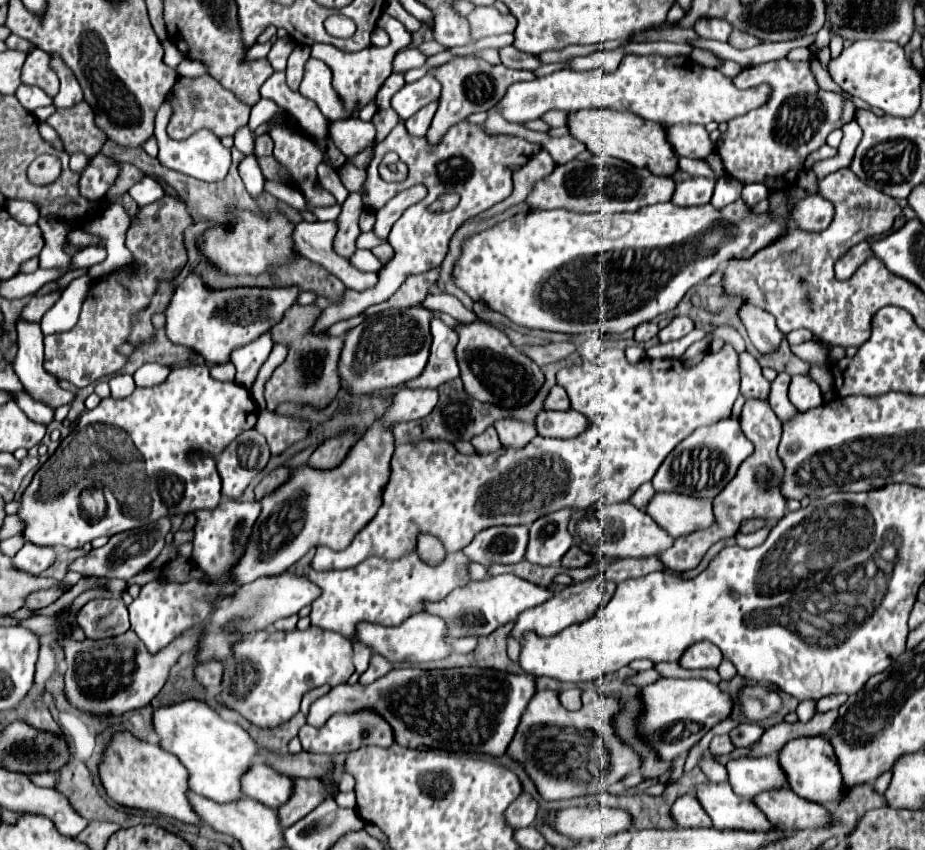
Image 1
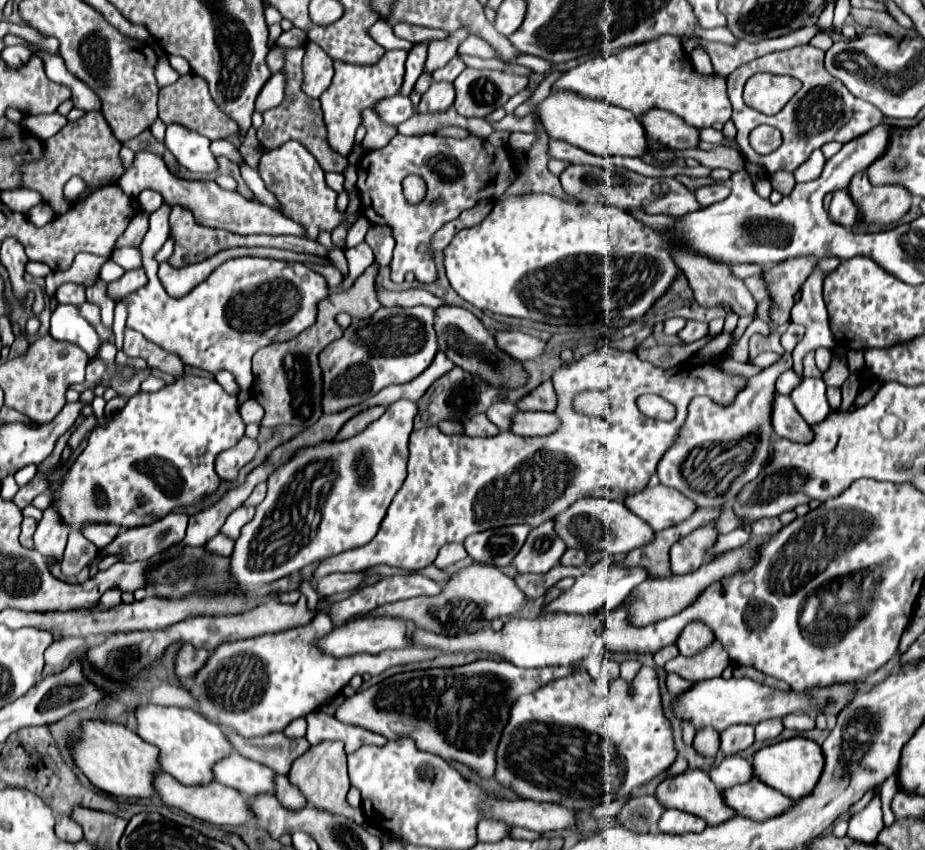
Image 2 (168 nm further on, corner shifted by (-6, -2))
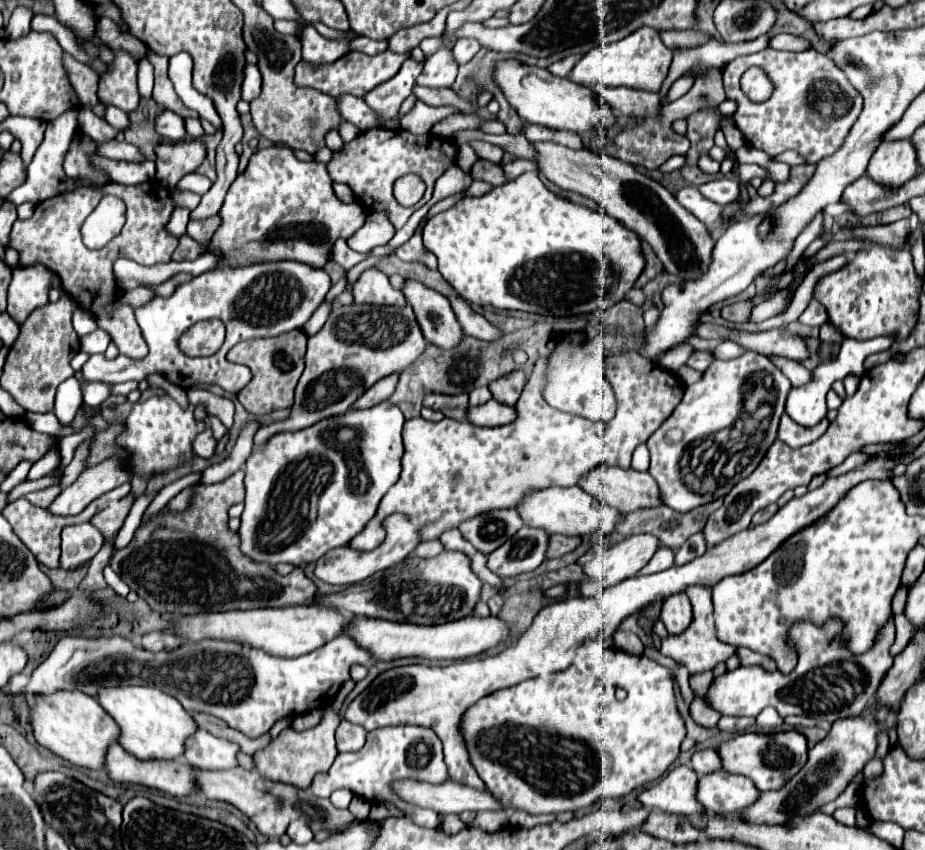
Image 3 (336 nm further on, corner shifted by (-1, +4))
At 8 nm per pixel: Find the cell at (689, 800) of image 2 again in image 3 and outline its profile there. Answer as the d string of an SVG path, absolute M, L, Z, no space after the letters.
M676 766L668 776L658 780L652 788L638 794L638 800L648 810L662 810L680 816L700 816L704 806L696 802L698 774L690 766Z

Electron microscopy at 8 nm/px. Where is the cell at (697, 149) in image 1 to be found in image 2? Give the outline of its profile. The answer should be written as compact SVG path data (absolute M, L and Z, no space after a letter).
M651 108L639 116L639 122L649 140L669 148L693 148L699 142L699 130L685 124L669 110Z

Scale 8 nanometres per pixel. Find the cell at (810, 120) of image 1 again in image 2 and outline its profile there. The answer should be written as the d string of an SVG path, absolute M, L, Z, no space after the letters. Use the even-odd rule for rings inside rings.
M805 44L805 46L791 48L791 50L765 54L753 62L739 66L735 72L731 72L727 76L727 96L733 104L733 122L737 128L737 142L743 148L743 152L747 154L747 158L753 164L767 168L769 174L773 174L777 170L793 172L811 156L813 150L821 148L823 144L827 144L827 142L851 142L853 138L863 136L873 128L873 104L855 98L841 84L841 80L829 76L829 72L823 66L823 58L825 58L823 50ZM757 72L787 74L787 76L793 76L801 82L801 88L797 90L797 94L775 116L765 116L765 114L759 114L757 110L745 110L743 98L741 98L743 84L751 78L751 74L757 74ZM761 124L769 124L769 126L775 126L781 130L783 142L773 154L757 154L753 148L749 148L749 132Z

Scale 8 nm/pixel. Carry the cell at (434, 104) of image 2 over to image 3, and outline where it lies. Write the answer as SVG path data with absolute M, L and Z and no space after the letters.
M438 50L426 60L424 72L418 76L416 84L428 88L450 88L456 80L456 74L458 74L458 64L454 62L452 52Z

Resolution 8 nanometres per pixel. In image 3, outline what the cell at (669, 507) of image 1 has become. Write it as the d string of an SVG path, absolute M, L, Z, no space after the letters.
M594 468L584 482L580 482L580 488L588 494L592 494L594 498L598 498L600 502L614 506L622 512L636 512L636 510L644 510L644 508L656 508L664 502L660 502L660 488L656 486L656 480L648 474L648 472L636 472L636 470L622 470L622 468Z

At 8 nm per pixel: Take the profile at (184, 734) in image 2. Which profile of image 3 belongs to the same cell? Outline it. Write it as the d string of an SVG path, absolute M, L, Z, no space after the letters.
M120 686L98 692L102 708L116 720L122 730L120 744L140 760L176 760L184 756L186 740L196 734L196 720L176 698L148 686Z

